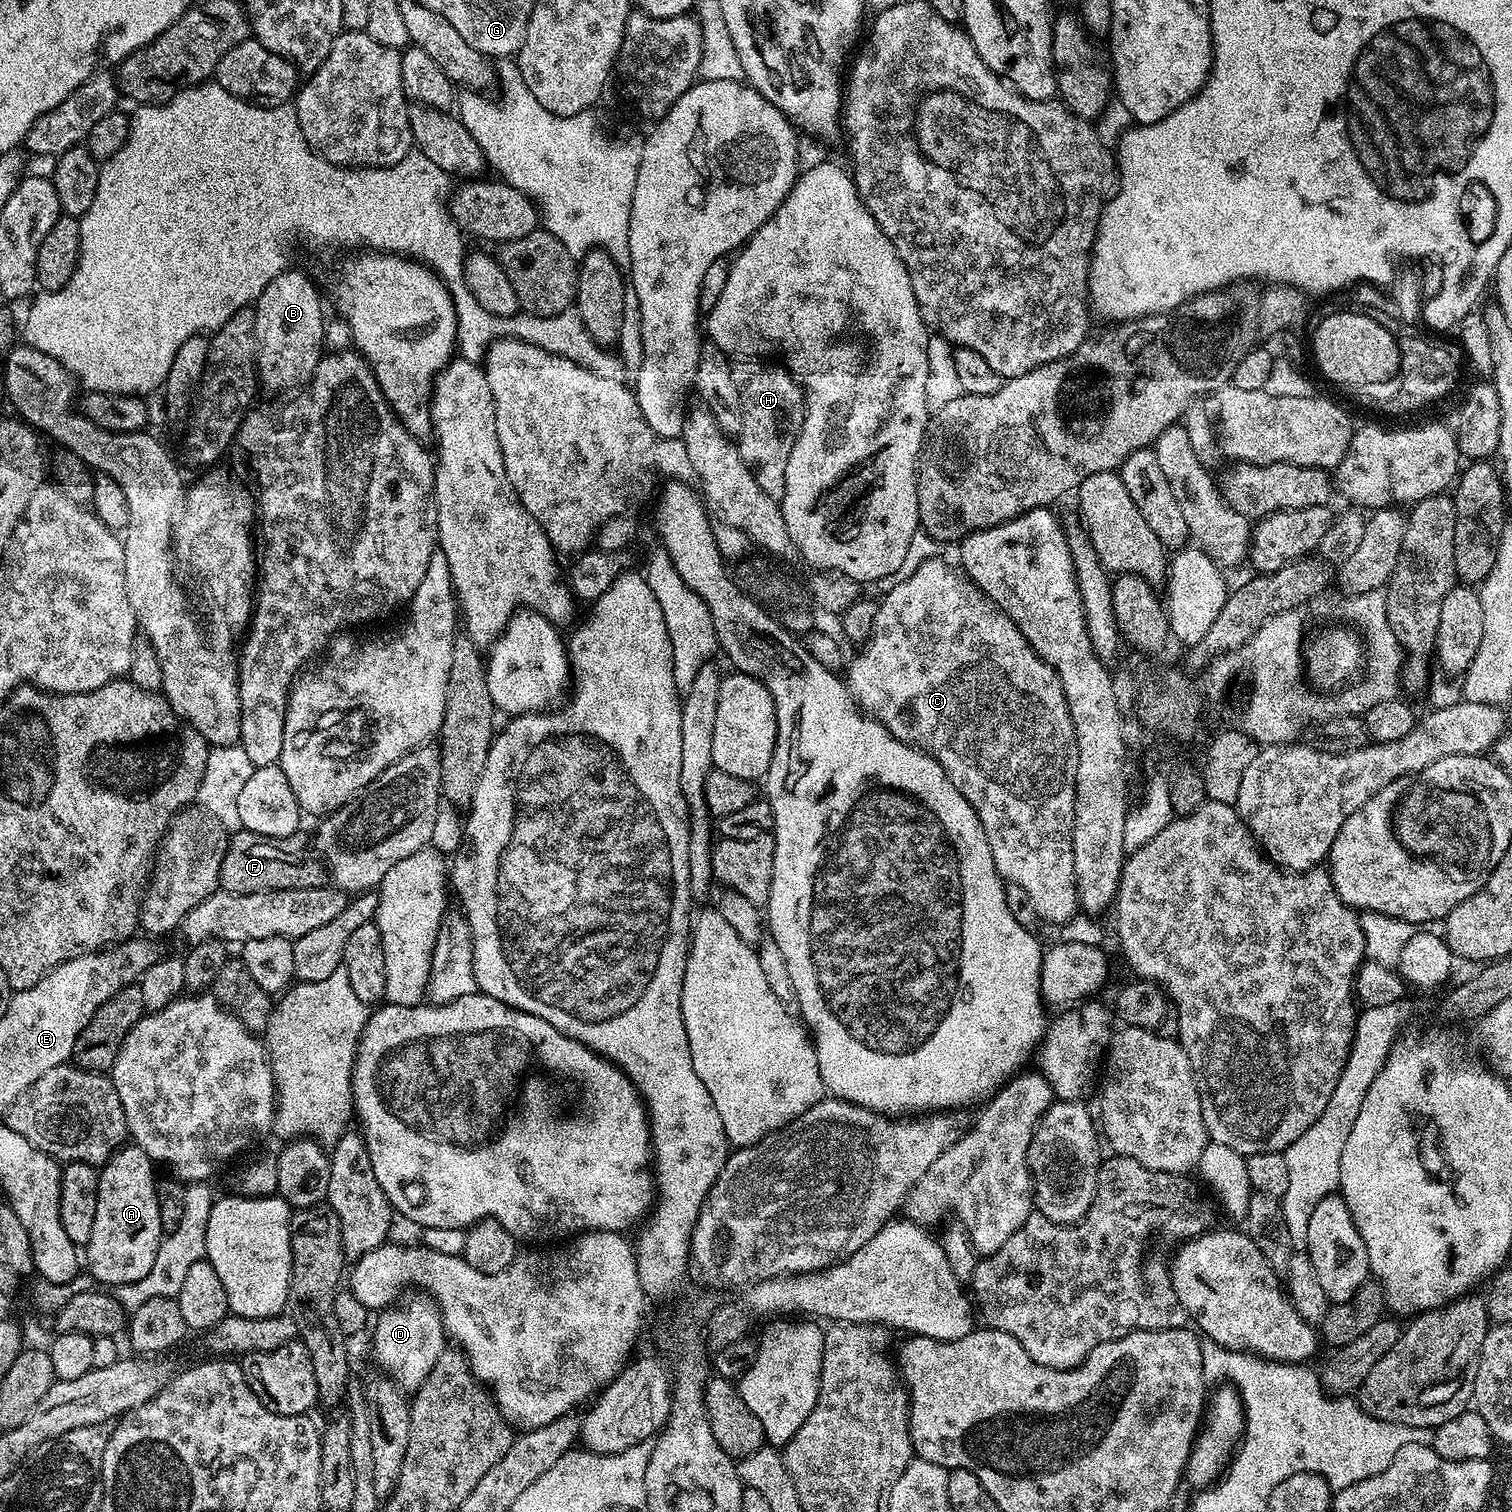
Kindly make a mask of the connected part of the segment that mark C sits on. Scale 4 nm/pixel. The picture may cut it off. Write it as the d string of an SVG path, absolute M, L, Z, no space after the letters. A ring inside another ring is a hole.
M943 558L923 561L914 574L889 592L883 593L876 606L876 617L872 627L872 635L864 641L856 657L846 664L846 683L848 693L856 700L856 704L864 713L886 726L894 738L919 748L933 756L946 770L950 782L958 786L958 794L974 806L974 814L978 814L978 822L982 822L982 830L986 830L986 838L990 842L990 850L994 854L994 866L1000 879L1022 886L1026 894L1030 894L1030 902L1040 916L1041 921L1048 924L1064 924L1078 916L1080 899L1074 878L1074 786L1078 774L1078 742L1074 734L1074 722L1070 718L1070 706L1066 706L1066 694L1062 690L1062 682L1058 674L1044 659L1032 649L1030 642L1014 626L1012 619L997 608L963 571L951 568Z

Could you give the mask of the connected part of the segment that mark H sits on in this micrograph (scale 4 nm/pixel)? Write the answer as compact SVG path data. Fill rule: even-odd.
M752 358L737 359L732 366L734 382L738 386L744 411L744 425L738 437L738 447L742 454L742 462L746 462L750 474L754 474L754 482L758 482L759 488L766 495L780 502L786 494L786 462L790 462L790 450L794 450L794 442L802 430L804 421L804 392L787 367L779 363L763 364L760 360L748 359Z

